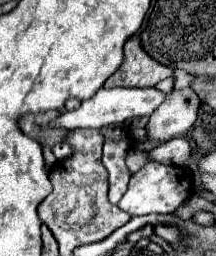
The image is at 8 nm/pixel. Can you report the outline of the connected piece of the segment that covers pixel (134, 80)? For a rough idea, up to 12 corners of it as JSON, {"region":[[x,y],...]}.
{"region":[[139,36],[125,42],[121,68],[105,88],[149,88],[173,70],[141,50]]}

